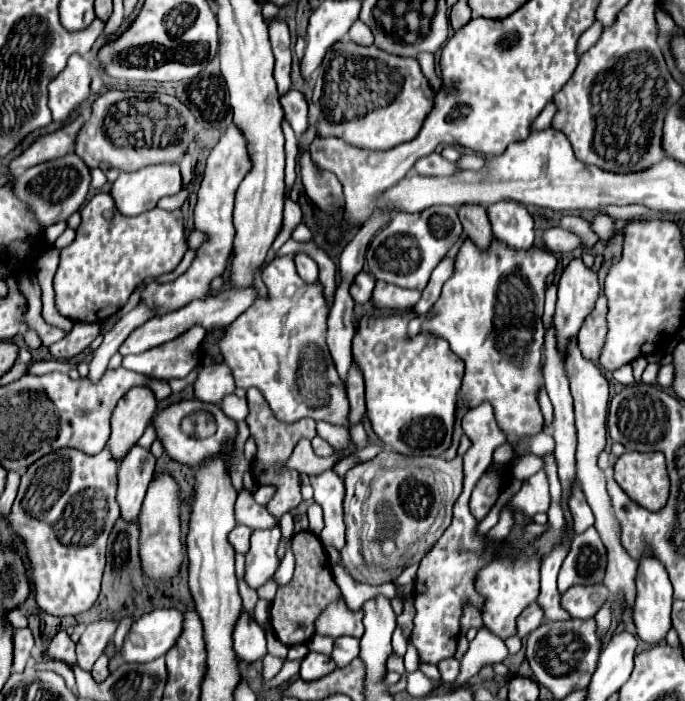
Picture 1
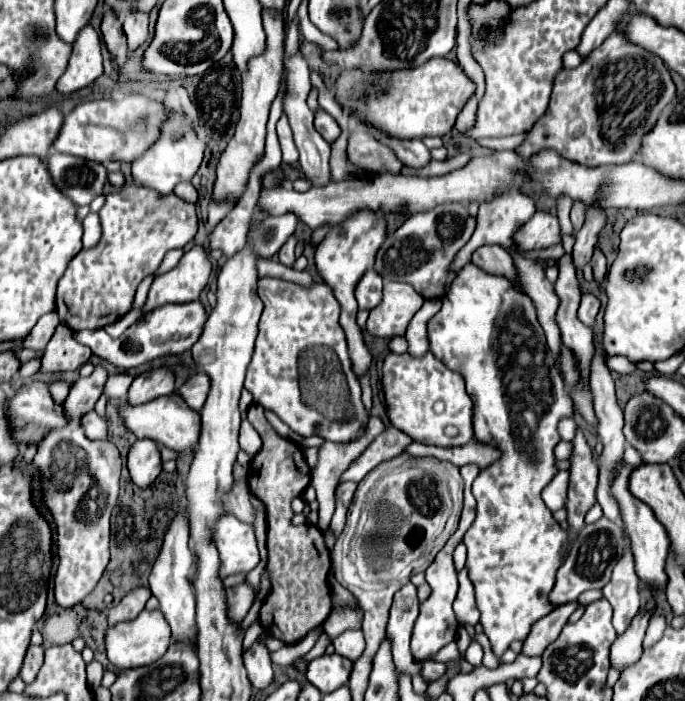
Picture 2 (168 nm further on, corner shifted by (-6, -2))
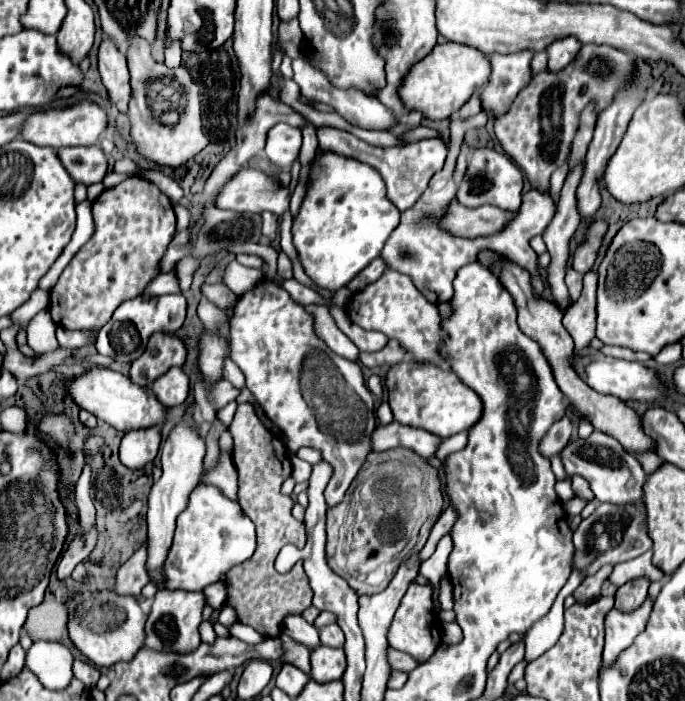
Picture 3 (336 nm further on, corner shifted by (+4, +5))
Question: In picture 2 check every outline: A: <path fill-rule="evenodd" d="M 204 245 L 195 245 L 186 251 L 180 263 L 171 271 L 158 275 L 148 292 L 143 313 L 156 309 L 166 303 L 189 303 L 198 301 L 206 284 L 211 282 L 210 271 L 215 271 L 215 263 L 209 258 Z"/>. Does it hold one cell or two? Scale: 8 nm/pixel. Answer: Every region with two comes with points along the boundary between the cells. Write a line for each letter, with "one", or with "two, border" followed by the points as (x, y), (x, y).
A: one

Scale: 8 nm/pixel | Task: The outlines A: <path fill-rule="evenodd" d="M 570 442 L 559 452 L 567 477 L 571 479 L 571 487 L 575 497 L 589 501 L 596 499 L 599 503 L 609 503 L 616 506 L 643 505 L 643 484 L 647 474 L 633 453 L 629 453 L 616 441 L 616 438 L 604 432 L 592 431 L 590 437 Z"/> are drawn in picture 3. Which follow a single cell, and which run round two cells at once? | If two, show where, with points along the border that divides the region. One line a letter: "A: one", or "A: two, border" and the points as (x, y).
A: two, border (570, 478), (574, 474), (579, 474), (587, 482), (595, 498)

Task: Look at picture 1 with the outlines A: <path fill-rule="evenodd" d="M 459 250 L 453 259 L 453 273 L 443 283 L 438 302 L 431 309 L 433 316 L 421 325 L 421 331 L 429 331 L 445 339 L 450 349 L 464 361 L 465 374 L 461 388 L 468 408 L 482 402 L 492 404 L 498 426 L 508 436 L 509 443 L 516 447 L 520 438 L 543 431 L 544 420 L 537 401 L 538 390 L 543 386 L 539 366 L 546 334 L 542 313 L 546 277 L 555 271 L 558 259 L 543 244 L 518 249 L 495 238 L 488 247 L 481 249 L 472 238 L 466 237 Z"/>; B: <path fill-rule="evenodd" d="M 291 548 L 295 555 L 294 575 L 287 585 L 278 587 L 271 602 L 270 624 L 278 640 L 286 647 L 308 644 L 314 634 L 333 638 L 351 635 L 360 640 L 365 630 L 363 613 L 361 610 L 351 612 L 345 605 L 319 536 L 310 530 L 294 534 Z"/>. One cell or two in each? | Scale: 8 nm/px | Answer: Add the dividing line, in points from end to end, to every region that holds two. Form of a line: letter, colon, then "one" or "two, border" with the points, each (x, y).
A: one
B: two, border (341, 599), (332, 602), (317, 617), (314, 624), (316, 633)

